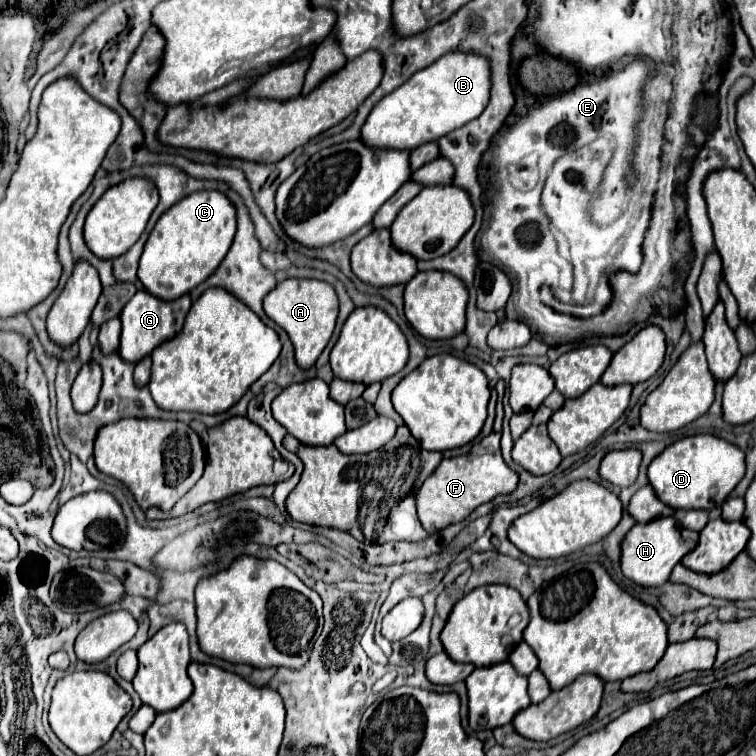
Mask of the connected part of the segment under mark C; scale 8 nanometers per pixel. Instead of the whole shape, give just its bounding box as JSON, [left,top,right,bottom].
[139,190,237,300]

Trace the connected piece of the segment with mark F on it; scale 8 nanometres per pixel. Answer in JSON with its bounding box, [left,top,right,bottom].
[415,416,519,534]

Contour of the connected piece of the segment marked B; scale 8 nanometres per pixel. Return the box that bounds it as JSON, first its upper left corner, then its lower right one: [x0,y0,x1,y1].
[361,52,491,150]

